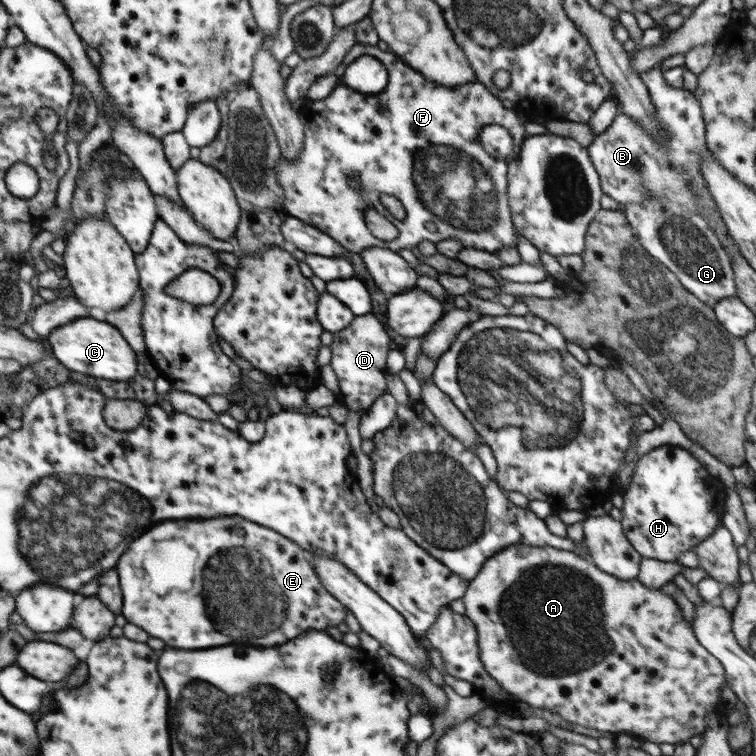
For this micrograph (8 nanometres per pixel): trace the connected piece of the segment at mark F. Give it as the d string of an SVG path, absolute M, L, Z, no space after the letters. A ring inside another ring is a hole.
M357 42L335 68L334 73L339 80L334 90L322 100L307 99L298 109L304 126L304 150L294 162L288 162L284 157L276 162L278 185L284 189L283 207L290 217L299 218L302 222L328 233L349 253L361 254L363 250L374 246L399 251L417 246L422 240L430 240L436 244L452 237L460 240L463 248L484 250L490 254L497 253L502 247L516 247L519 232L515 229L508 207L507 173L510 161L520 155L527 137L528 120L520 118L518 112L508 110L480 80L457 87L429 81L391 50L382 51L377 45L362 45ZM364 55L377 58L387 68L389 79L384 90L361 93L343 81L346 68ZM490 124L498 124L510 131L514 150L508 159L492 158L482 148L480 133ZM428 144L432 144L430 148L434 148L432 154L424 151ZM351 176L358 178L360 190L352 190L348 186L348 178ZM384 194L394 196L404 205L406 217L403 220L396 219L382 205L380 198ZM368 208L374 208L398 228L399 235L396 239L382 241L370 233L364 221L364 213Z

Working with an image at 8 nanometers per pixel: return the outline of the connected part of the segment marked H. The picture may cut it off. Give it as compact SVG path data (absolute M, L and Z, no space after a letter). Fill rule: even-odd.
M664 444L648 454L641 455L630 484L618 503L622 514L620 522L625 535L643 558L676 561L679 554L695 547L720 527L719 504L706 484L706 478L710 478L710 475L691 452L678 445Z

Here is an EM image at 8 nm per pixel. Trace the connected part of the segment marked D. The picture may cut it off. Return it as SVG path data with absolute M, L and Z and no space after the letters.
M372 314L355 316L354 320L342 330L334 333L331 344L332 357L330 366L338 378L340 392L336 397L336 411L354 410L360 413L367 412L378 396L387 390L387 354L390 350L390 336L386 326Z

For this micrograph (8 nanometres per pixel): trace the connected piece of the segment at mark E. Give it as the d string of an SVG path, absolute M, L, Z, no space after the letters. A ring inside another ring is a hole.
M240 515L218 516L214 520L210 520L210 518L190 520L188 524L182 524L182 522L186 522L186 520L162 522L147 530L146 534L142 534L136 542L128 547L128 550L117 562L114 569L119 574L120 588L122 596L124 596L122 598L122 602L124 602L122 615L125 618L128 616L126 620L130 624L140 626L150 636L164 640L172 648L198 650L198 648L224 646L224 644L232 642L232 638L246 638L246 636L256 636L256 642L260 642L260 646L278 646L278 644L294 640L296 636L300 636L304 632L310 630L326 632L329 626L337 627L340 623L342 624L342 621L345 622L348 610L322 586L313 565L308 562L309 551L300 548L289 538L271 528L246 520ZM202 596L206 600L206 612L212 614L212 622L202 612L204 610Z

